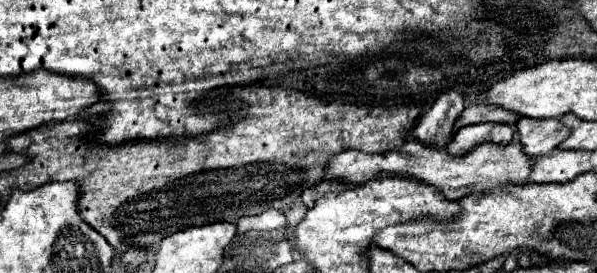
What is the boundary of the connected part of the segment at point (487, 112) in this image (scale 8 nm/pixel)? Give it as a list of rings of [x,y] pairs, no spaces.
[[[472,104],[468,106],[456,120],[456,126],[454,126],[454,132],[460,130],[462,126],[468,126],[468,124],[484,124],[484,122],[496,122],[496,124],[516,124],[520,120],[520,116],[516,116],[514,112],[510,110],[504,110],[500,106],[494,106],[494,104]]]

